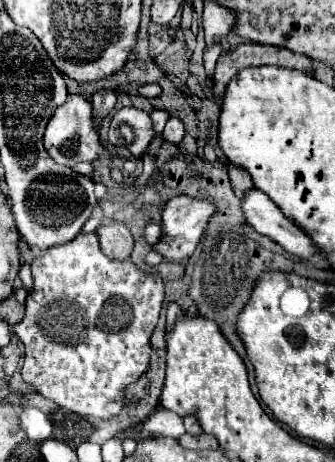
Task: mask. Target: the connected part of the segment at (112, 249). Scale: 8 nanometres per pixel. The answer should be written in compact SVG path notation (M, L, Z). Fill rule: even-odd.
M114 221L112 225L104 225L96 229L100 237L100 247L106 257L110 259L128 259L134 249L134 239L128 227L120 221Z

